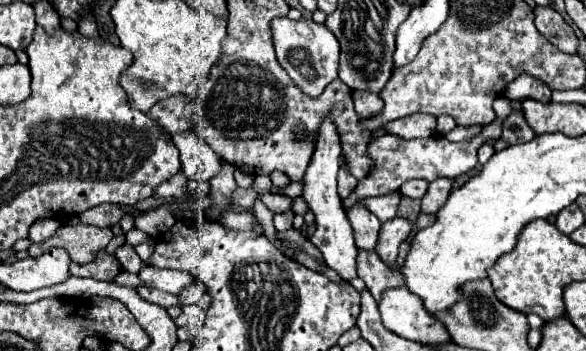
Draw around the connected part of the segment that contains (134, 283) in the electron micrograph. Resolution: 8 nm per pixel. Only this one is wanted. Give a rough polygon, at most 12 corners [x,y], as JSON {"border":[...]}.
{"border":[[120,272],[112,282],[137,288],[143,285],[137,274]]}

